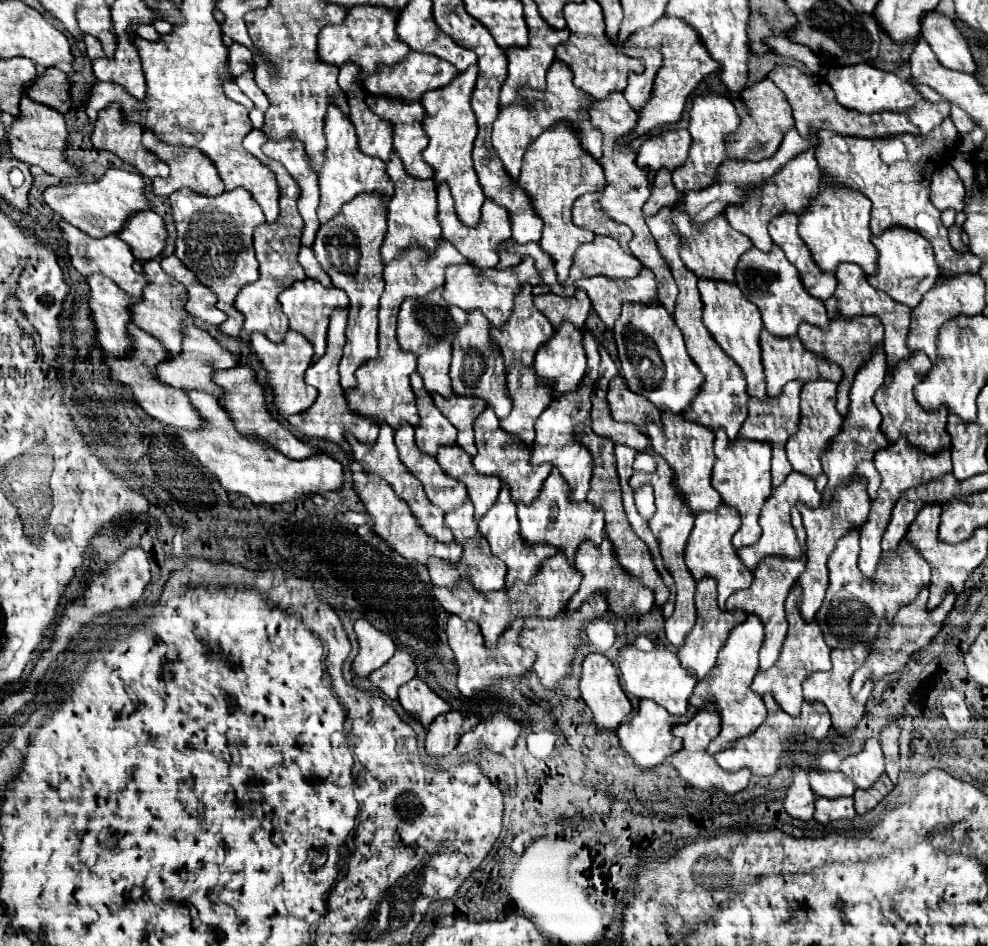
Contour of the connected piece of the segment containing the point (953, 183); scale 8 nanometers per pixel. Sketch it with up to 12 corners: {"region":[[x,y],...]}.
{"region":[[954,167],[934,173],[930,201],[963,211],[966,189]]}

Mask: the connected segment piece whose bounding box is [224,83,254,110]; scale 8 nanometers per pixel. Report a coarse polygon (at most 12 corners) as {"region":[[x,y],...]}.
{"region":[[224,83],[224,93],[248,110],[254,103],[242,93],[236,83]]}

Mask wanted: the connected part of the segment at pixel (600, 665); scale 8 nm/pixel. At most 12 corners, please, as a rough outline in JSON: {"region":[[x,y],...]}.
{"region":[[588,653],[582,699],[600,729],[632,711],[614,663]]}

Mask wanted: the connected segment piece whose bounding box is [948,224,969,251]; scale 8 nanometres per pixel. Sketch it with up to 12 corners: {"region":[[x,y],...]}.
{"region":[[953,224],[949,239],[957,251],[968,251],[968,245],[961,240],[961,231]]}

